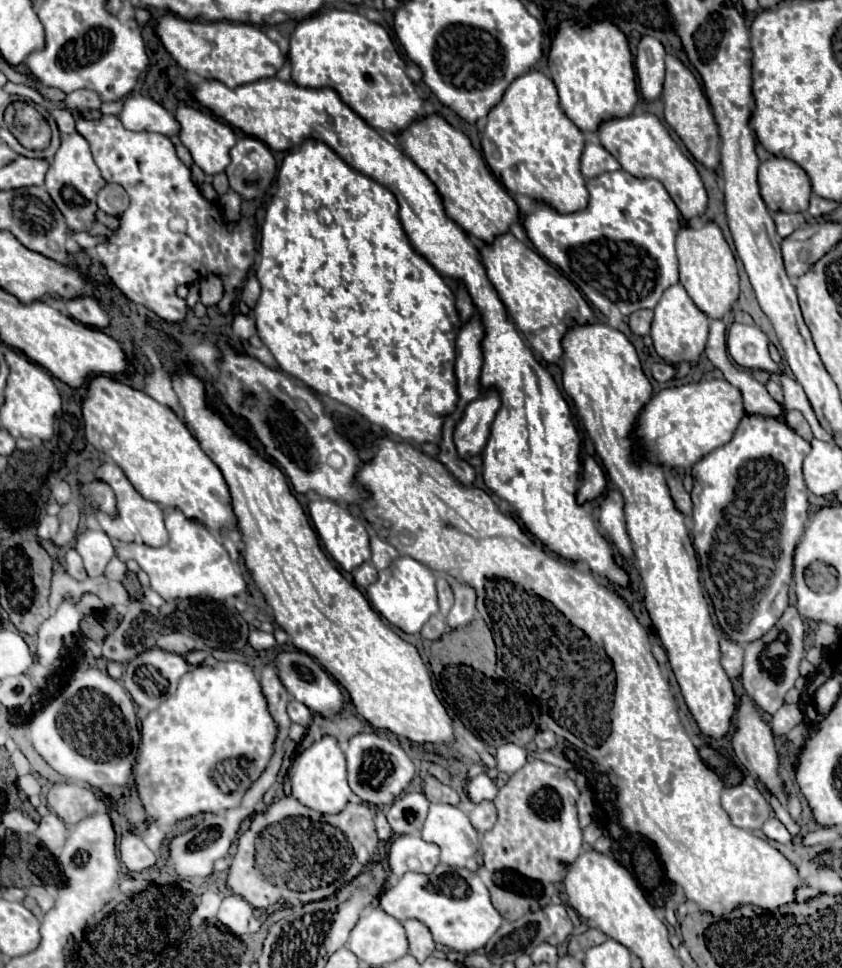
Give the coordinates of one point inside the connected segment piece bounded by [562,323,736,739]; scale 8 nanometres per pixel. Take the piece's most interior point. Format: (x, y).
(602, 373)

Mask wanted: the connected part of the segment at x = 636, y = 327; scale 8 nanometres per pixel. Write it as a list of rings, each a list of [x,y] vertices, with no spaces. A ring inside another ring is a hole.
[[[650,309],[634,311],[634,315],[630,315],[630,321],[628,321],[632,333],[636,333],[636,335],[648,335],[650,323],[652,323],[652,311]]]

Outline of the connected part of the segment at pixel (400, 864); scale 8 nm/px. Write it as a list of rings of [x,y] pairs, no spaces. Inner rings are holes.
[[[398,835],[390,843],[390,869],[396,877],[402,877],[408,871],[430,875],[438,861],[438,847],[434,843],[426,843],[418,835]]]

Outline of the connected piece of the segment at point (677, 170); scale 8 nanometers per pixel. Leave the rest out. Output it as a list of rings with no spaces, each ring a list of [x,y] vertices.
[[[632,113],[628,117],[618,117],[618,119],[608,119],[602,121],[598,131],[596,131],[600,143],[610,151],[610,155],[616,157],[620,167],[634,177],[654,177],[658,179],[674,203],[678,205],[680,213],[684,219],[692,219],[704,213],[708,197],[706,189],[702,185],[702,179],[696,171],[696,167],[690,163],[690,159],[680,151],[676,141],[670,137],[668,129],[660,123],[656,115],[650,113]]]

